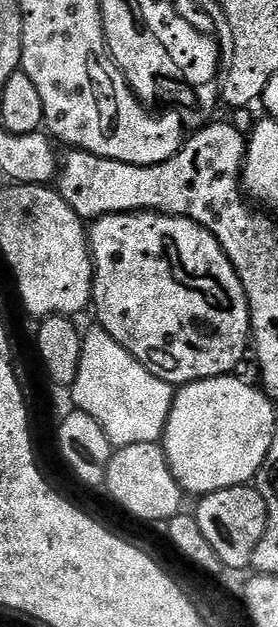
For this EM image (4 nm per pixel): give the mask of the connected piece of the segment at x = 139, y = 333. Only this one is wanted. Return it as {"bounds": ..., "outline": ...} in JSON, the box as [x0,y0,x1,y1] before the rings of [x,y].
{"bounds":[88,213,252,387],"outline":[[[117,213],[116,215],[108,215],[107,217],[99,217],[97,221],[89,226],[88,236],[90,238],[90,255],[94,258],[94,291],[92,294],[92,313],[95,313],[97,324],[102,326],[104,331],[108,331],[108,335],[112,335],[112,339],[116,339],[116,343],[120,343],[120,347],[124,347],[129,353],[138,360],[144,367],[148,367],[148,371],[152,371],[152,375],[156,375],[156,379],[164,379],[164,383],[175,387],[183,385],[191,385],[193,381],[203,381],[209,377],[225,377],[233,374],[234,369],[242,361],[242,356],[247,356],[248,346],[252,341],[250,332],[250,308],[248,307],[248,299],[244,287],[240,283],[240,275],[236,275],[236,267],[232,267],[232,263],[228,259],[228,255],[224,255],[224,247],[220,247],[220,243],[209,233],[204,227],[200,227],[192,219],[184,219],[183,217],[169,217],[163,213]]]}

